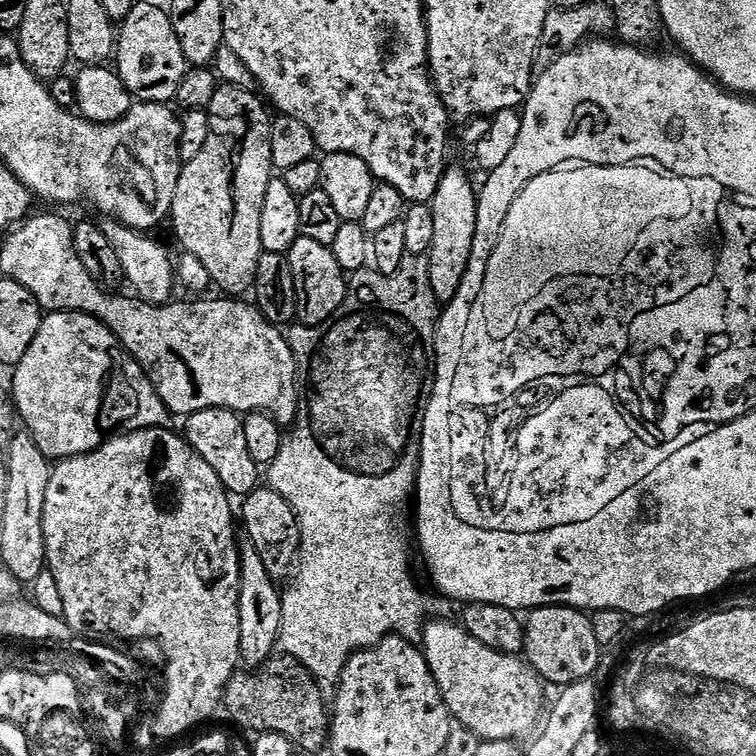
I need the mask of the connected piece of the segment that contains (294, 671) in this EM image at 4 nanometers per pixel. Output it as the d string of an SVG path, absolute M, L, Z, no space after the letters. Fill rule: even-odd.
M281 655L280 660L276 659L269 659L255 670L248 670L245 676L240 674L230 681L226 689L227 703L232 703L233 710L244 716L245 722L253 728L253 733L277 732L287 736L293 745L316 752L323 744L325 747L330 740L330 708L329 705L324 705L324 696L320 693L323 692L321 685L313 680L312 673L305 668L302 661L285 655Z

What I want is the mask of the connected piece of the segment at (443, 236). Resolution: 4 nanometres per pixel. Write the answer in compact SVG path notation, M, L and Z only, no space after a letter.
M449 167L444 180L439 183L435 197L430 201L434 214L434 238L430 254L429 289L431 293L447 304L453 301L463 279L469 261L472 259L475 232L480 227L480 215L477 208L477 193L468 178L458 168Z

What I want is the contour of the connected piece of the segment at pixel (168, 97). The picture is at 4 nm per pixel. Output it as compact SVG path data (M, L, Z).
M133 3L128 9L128 15L123 17L118 28L118 43L114 53L114 68L120 81L128 87L137 101L150 104L168 104L177 99L180 87L185 76L190 71L190 65L184 51L182 42L178 42L178 34L172 25L172 17L167 11L155 8L152 4Z

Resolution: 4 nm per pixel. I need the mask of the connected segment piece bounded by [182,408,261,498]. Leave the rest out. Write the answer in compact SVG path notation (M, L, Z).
M207 408L194 412L187 417L188 424L182 429L189 444L199 452L201 458L210 462L210 466L220 475L224 487L233 497L244 498L258 488L260 476L258 466L250 454L250 446L246 446L246 430L241 413L232 412L228 408Z

